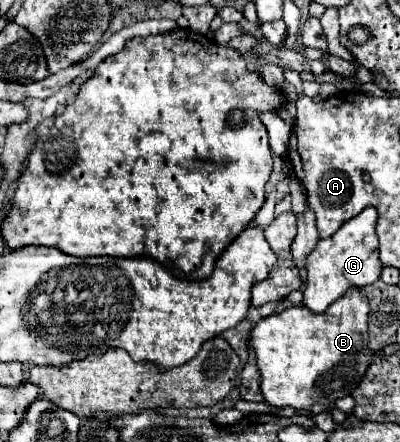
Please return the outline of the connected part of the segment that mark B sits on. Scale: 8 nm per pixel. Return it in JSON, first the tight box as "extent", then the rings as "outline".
{"extent":[249,288,375,414],"outline":[[[349,288],[323,314],[297,306],[259,320],[249,330],[249,340],[255,350],[259,388],[265,402],[277,408],[291,406],[319,414],[333,406],[335,400],[349,396],[375,356],[369,350],[367,312],[367,298],[361,290]]]}

